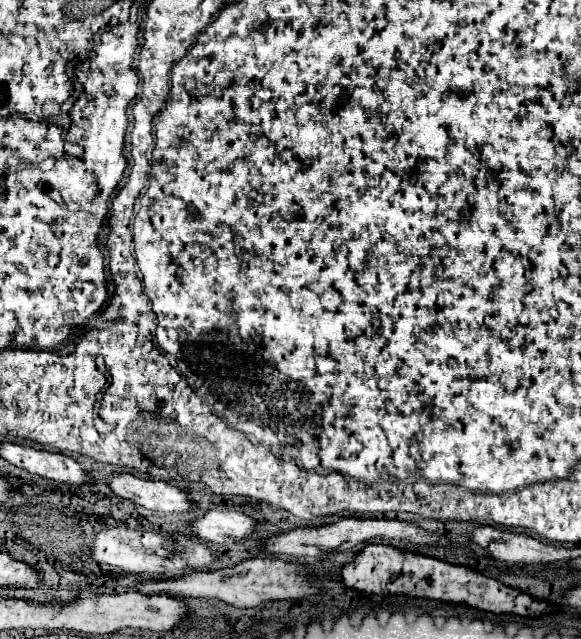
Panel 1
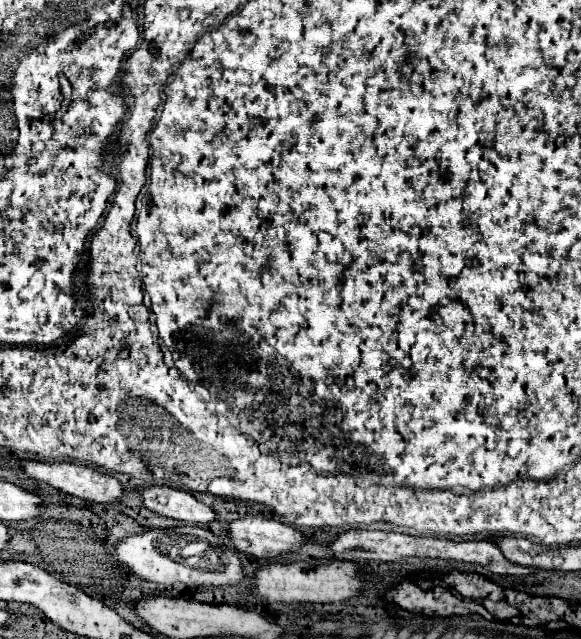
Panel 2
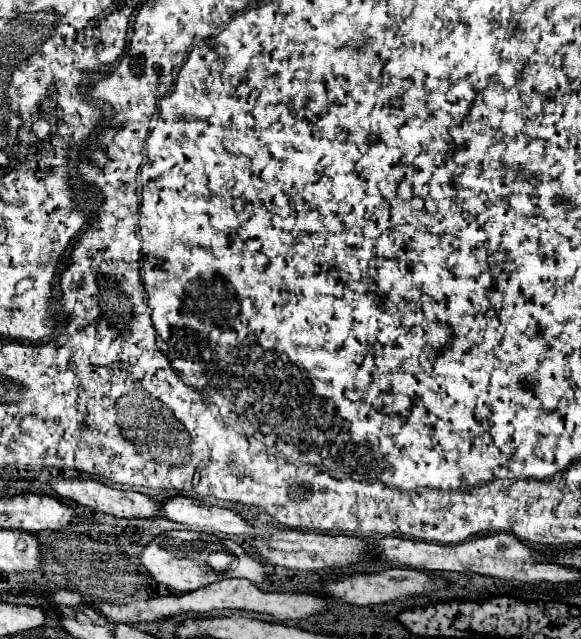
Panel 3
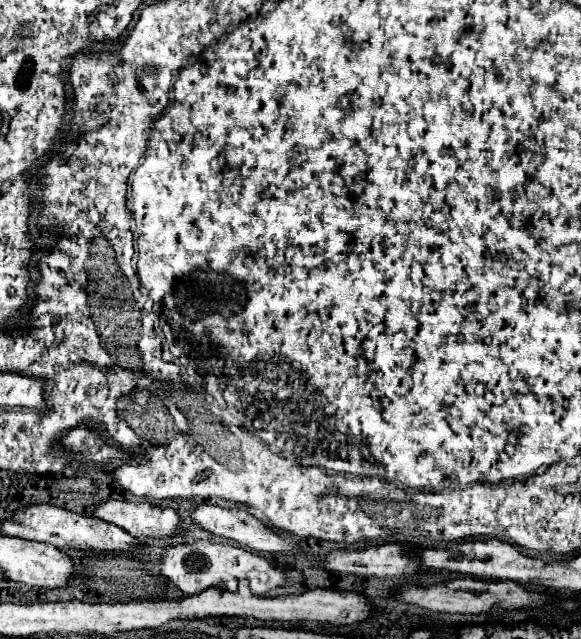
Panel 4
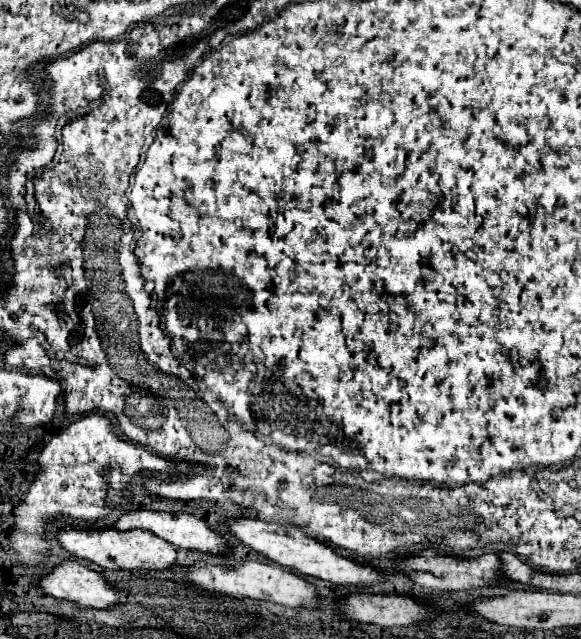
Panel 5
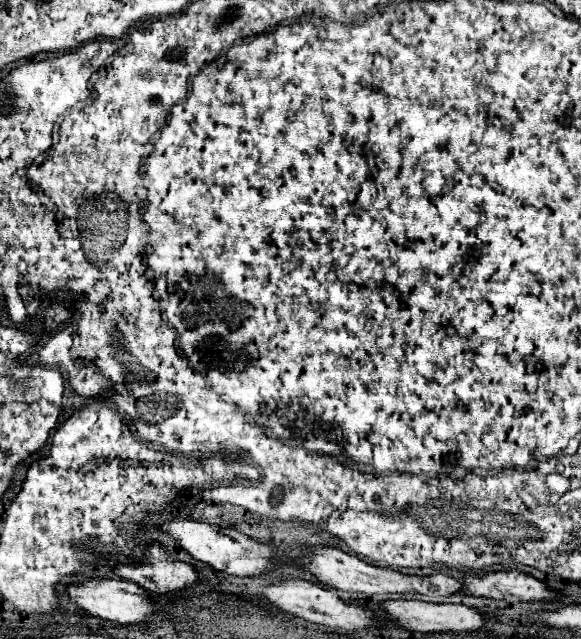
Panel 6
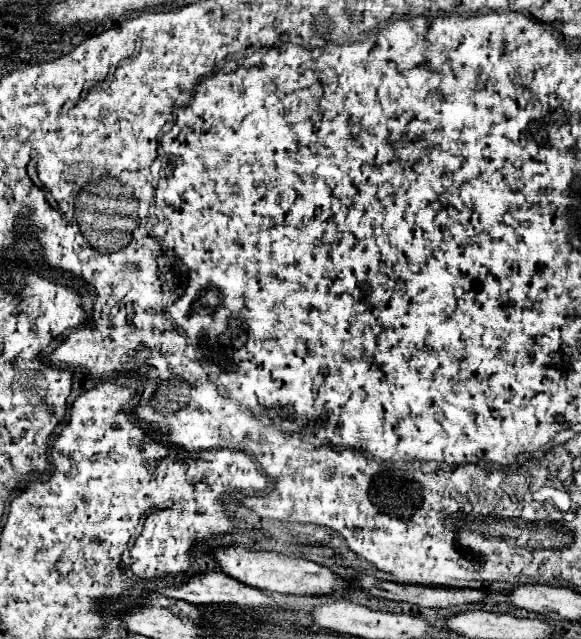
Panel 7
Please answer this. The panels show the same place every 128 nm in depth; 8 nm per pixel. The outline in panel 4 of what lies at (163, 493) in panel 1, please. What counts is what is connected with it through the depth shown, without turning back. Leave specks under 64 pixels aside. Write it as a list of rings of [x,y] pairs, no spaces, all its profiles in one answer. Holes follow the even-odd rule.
[[[200,504],[190,512],[190,518],[196,526],[208,530],[210,534],[216,536],[224,536],[224,538],[232,538],[236,542],[240,542],[242,546],[248,546],[252,550],[260,550],[260,552],[284,552],[284,554],[294,554],[298,550],[296,542],[290,542],[282,536],[278,536],[272,528],[268,528],[266,524],[262,524],[258,518],[254,518],[250,512],[246,510],[238,510],[238,508],[220,508],[220,506],[210,506],[210,504]]]

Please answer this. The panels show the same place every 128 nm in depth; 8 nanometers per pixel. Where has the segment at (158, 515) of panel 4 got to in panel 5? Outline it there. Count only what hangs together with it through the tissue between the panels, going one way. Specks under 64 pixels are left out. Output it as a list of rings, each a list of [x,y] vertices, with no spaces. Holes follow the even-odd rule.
[[[128,510],[124,514],[120,514],[120,518],[114,522],[116,530],[150,530],[154,536],[170,542],[176,548],[190,548],[190,550],[200,550],[200,552],[210,552],[210,554],[220,554],[226,552],[228,544],[222,540],[222,536],[214,534],[212,530],[208,530],[208,526],[204,524],[204,520],[186,514],[186,512],[156,512],[156,510]]]

